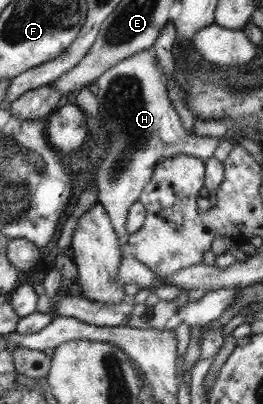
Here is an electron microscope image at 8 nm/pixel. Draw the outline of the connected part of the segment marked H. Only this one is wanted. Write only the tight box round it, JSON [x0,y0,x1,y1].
[94,49,222,251]

